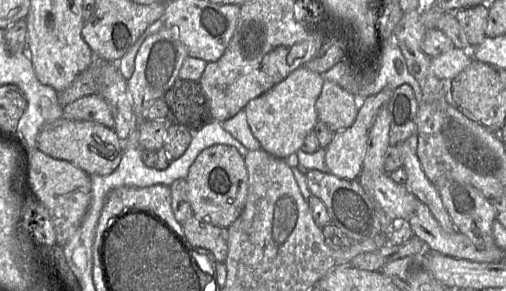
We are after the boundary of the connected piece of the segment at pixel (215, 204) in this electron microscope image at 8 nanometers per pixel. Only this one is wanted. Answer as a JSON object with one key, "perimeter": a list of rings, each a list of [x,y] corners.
{"perimeter":[[[217,144],[202,150],[190,166],[186,182],[186,196],[197,218],[228,228],[242,213],[248,195],[248,173],[235,147]]]}

